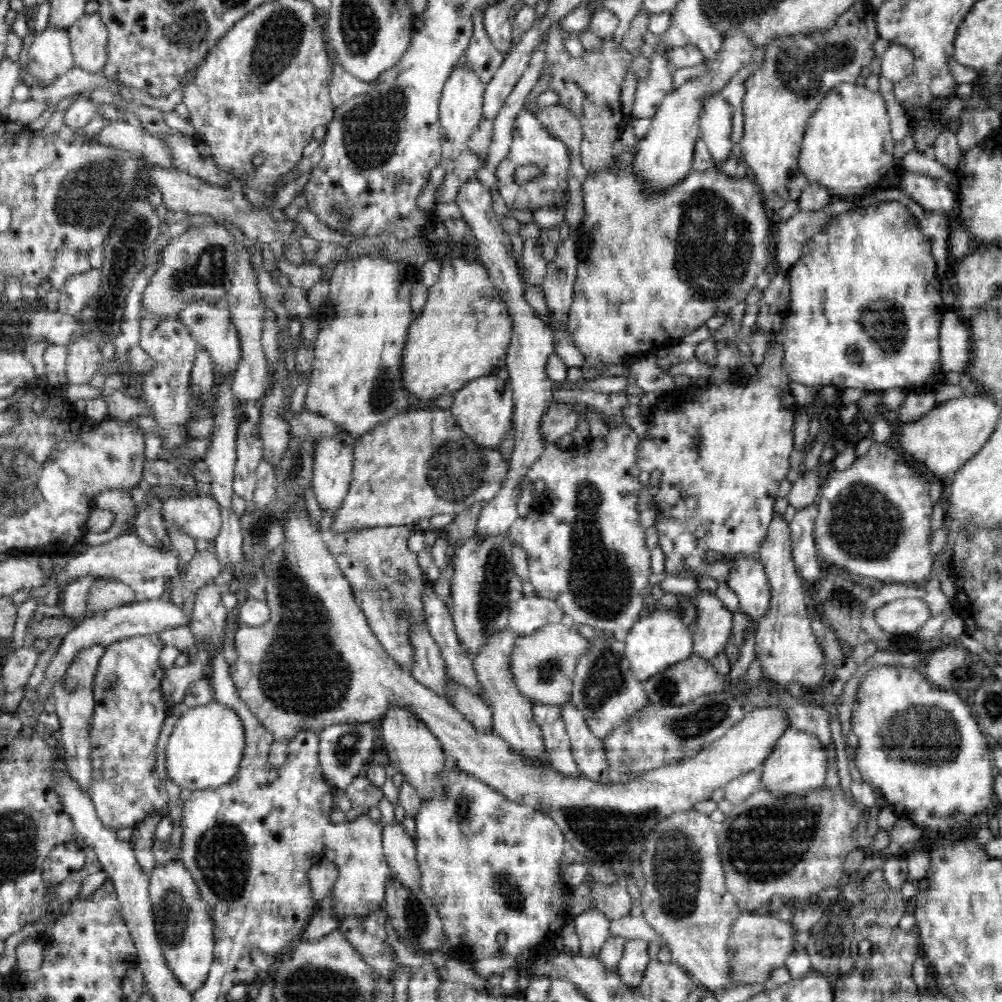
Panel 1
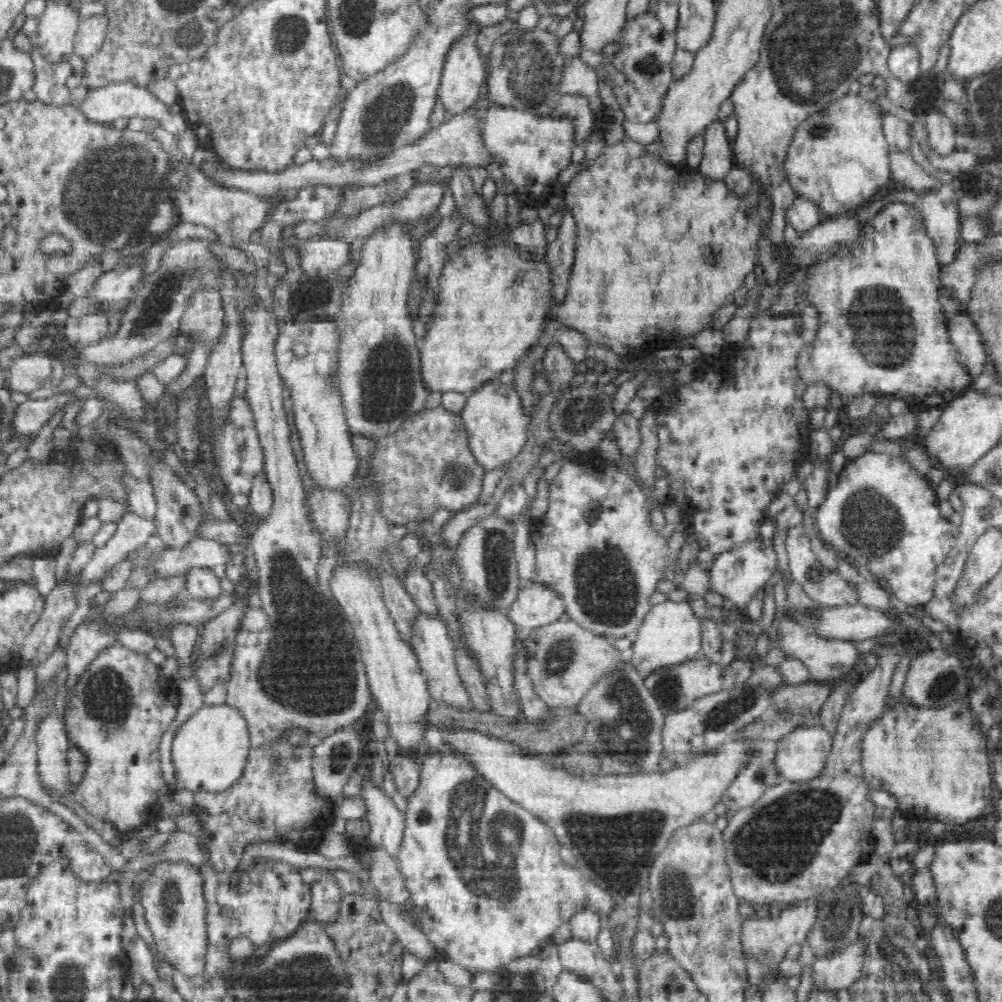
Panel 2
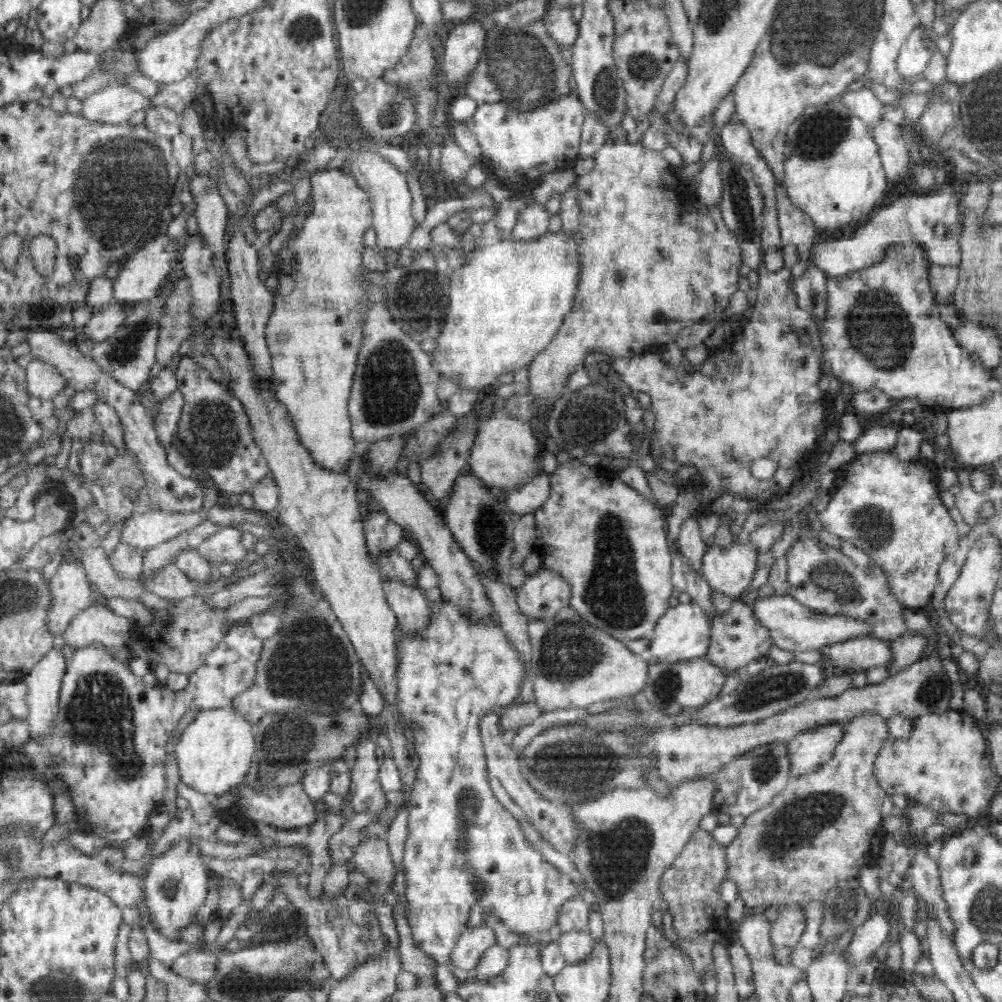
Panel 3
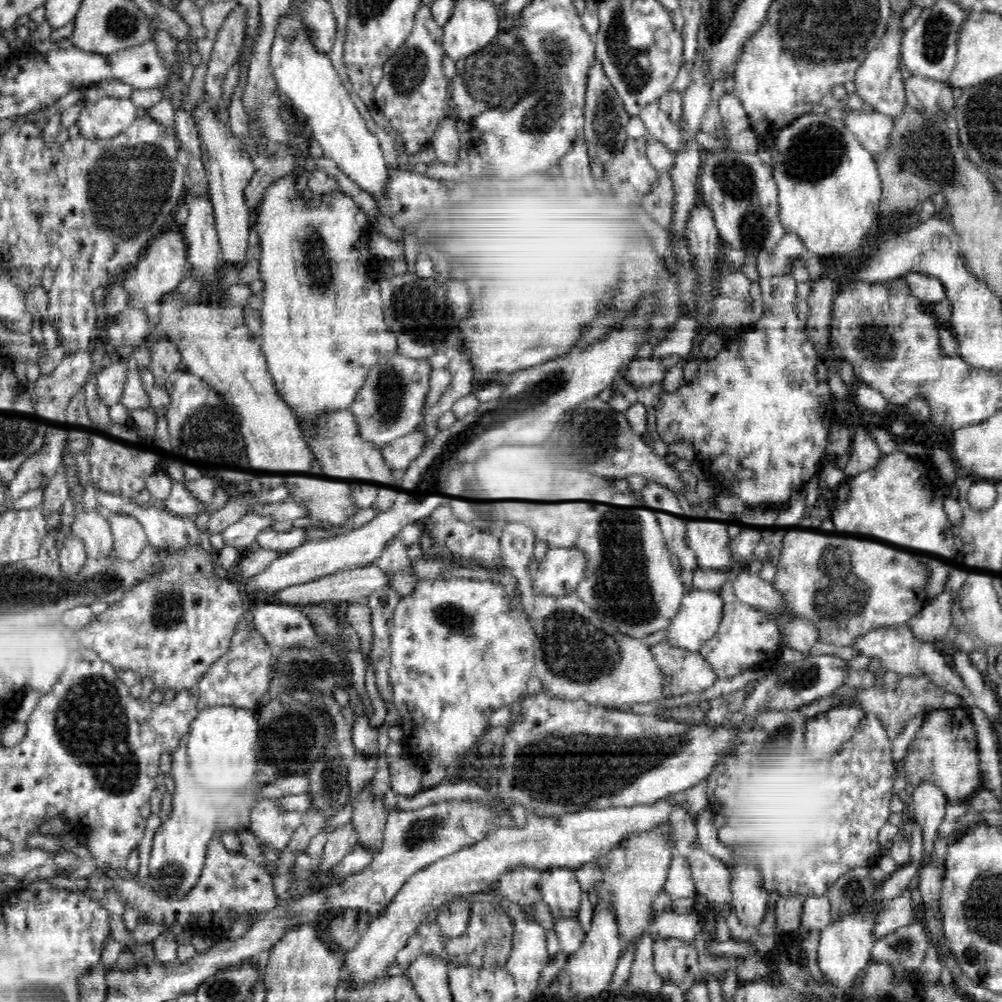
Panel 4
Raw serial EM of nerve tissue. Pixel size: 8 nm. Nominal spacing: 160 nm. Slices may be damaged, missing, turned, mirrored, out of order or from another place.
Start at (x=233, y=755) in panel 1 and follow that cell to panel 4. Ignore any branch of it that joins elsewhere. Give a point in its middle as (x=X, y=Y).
(x=222, y=744)

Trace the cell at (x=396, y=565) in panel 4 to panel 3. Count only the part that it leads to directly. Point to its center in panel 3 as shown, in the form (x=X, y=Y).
(x=408, y=602)

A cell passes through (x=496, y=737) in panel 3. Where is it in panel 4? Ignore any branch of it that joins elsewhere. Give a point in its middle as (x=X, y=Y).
(x=576, y=840)

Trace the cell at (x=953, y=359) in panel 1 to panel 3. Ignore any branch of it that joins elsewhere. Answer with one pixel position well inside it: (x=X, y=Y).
(x=982, y=341)

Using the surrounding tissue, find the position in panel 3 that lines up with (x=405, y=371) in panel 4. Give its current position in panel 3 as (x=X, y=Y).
(x=406, y=363)

